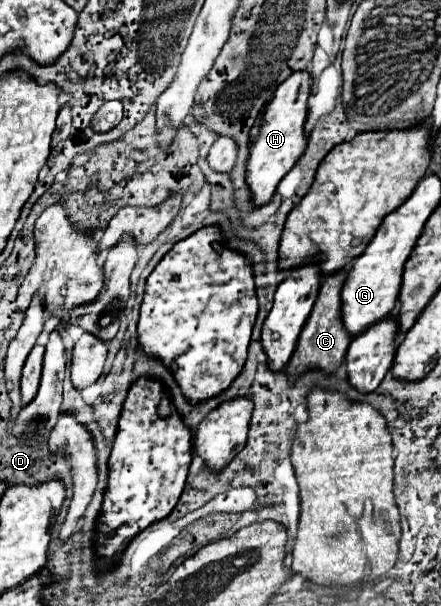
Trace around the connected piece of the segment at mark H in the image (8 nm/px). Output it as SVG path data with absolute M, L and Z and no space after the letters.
M306 71L292 73L280 87L274 91L272 101L256 119L250 133L250 157L246 163L246 183L252 193L252 203L256 207L266 205L282 181L282 177L296 165L300 155L306 149L304 123L308 115L308 95L310 95L310 75Z

